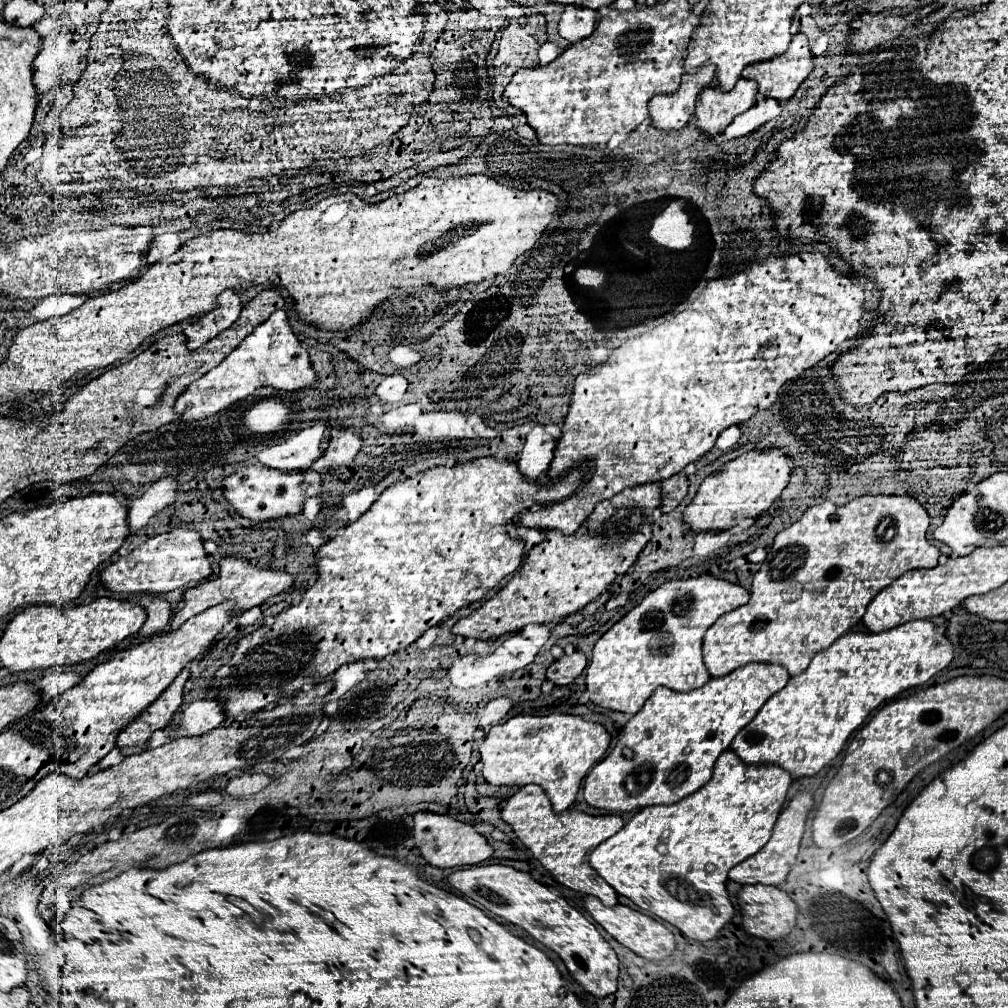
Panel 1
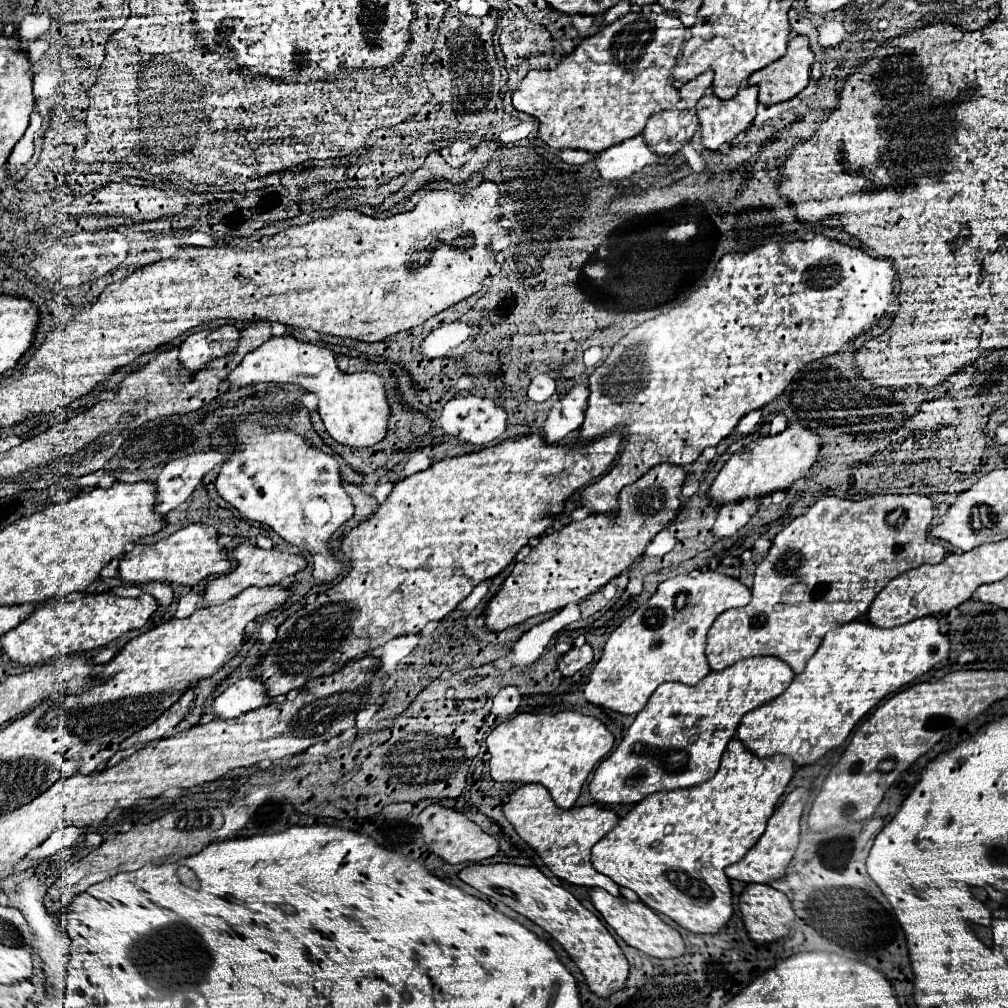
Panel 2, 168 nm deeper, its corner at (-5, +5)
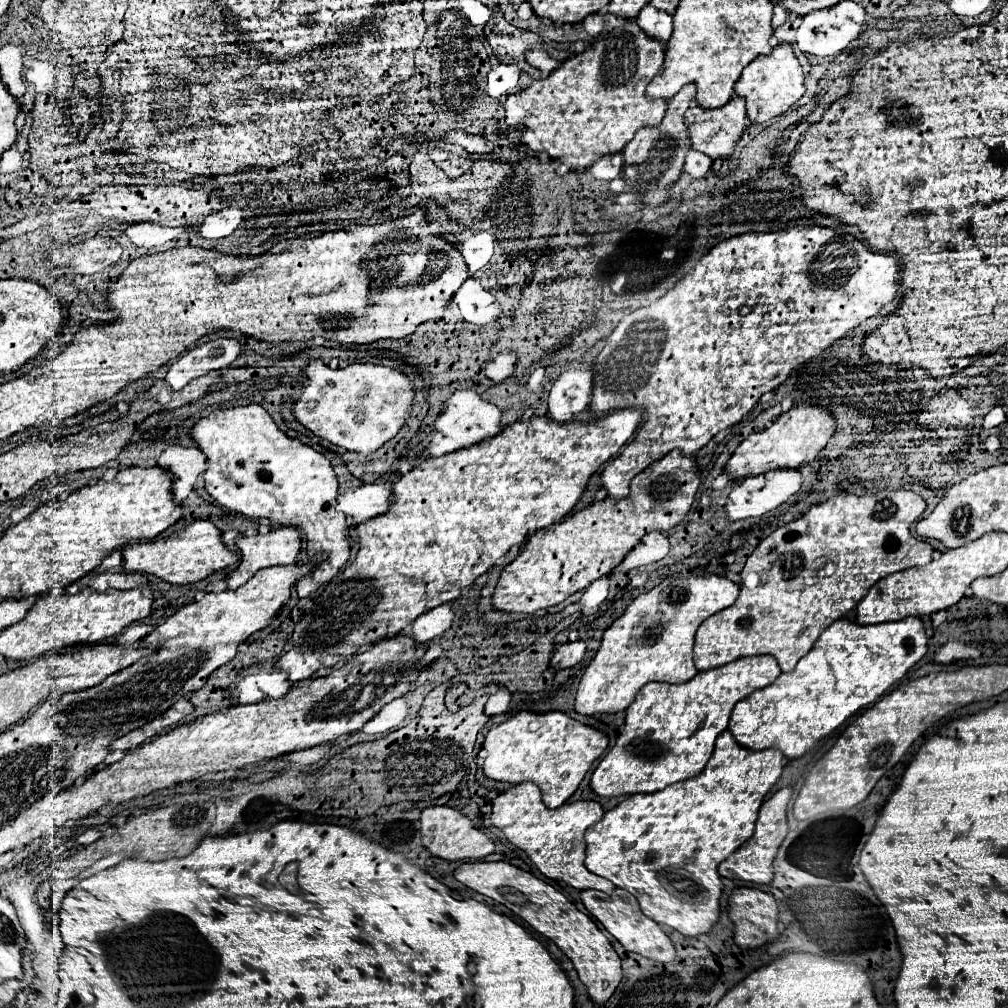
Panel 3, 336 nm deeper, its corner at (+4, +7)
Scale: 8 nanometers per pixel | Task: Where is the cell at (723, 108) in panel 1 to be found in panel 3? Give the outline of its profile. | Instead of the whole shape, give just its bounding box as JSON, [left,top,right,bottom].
[683,98,747,160]

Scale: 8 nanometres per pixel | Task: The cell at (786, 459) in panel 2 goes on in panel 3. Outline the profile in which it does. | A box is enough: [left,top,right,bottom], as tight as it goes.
[725,404,837,480]

